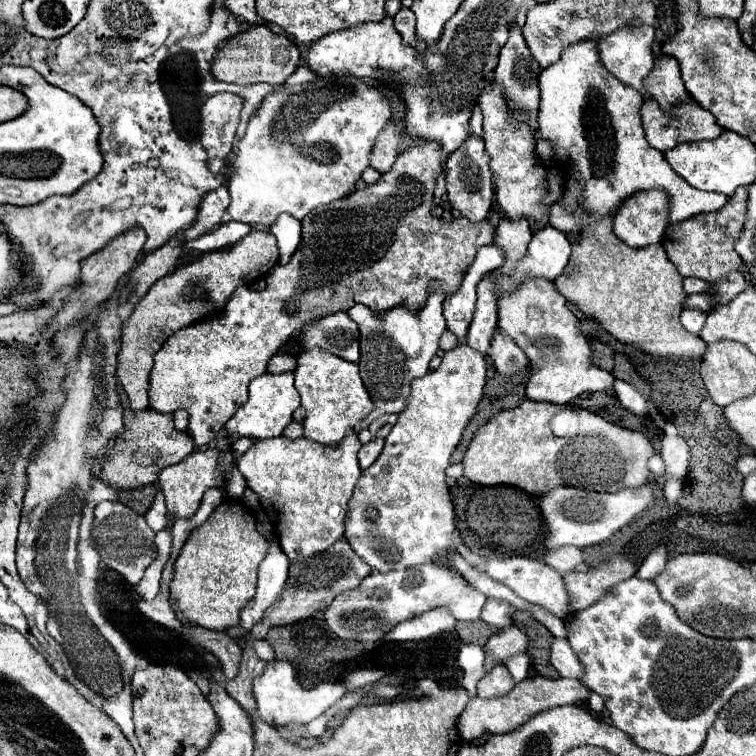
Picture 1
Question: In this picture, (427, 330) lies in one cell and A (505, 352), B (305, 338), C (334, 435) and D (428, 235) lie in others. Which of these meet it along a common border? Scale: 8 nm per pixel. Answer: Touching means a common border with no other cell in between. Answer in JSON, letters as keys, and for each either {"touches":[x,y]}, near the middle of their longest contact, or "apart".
{"A":"apart","B":{"touches":[358,333]},"C":{"touches":[367,391]},"D":{"touches":[400,305]}}

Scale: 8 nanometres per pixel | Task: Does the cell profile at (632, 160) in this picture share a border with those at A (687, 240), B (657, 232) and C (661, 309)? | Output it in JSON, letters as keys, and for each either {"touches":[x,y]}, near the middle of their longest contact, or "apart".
{"A":{"touches":[700,213]},"B":{"touches":[650,189]},"C":{"touches":[597,215]}}

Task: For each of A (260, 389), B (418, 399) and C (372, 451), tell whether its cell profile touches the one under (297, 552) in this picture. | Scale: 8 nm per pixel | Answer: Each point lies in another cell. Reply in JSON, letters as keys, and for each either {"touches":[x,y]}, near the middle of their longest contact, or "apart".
{"A":{"touches":[270,437]},"B":{"touches":[348,503]},"C":{"touches":[357,458]}}

